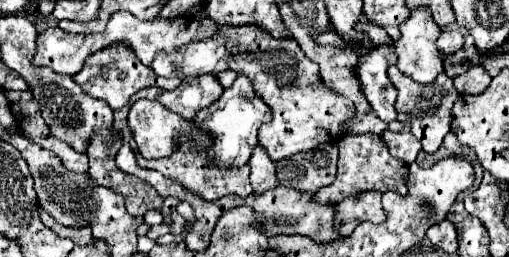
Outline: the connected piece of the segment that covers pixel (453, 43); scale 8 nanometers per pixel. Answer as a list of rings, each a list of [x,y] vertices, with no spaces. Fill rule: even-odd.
[[[445,31],[438,36],[436,40],[436,48],[440,50],[442,60],[452,56],[454,52],[458,52],[464,46],[464,34],[458,31]]]

